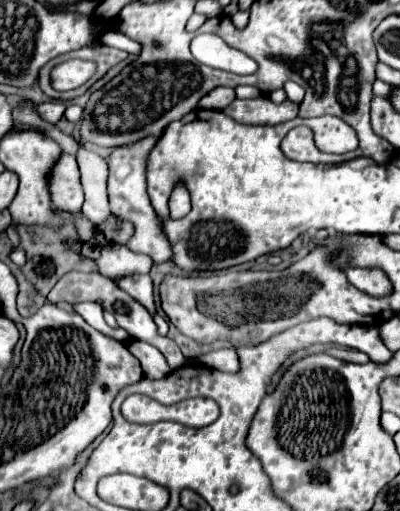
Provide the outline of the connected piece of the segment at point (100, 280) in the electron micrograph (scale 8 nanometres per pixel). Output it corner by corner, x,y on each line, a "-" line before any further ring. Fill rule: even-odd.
68,272
66,276
62,276
62,278
58,280
56,288
54,288
52,294
50,294
50,300
52,300
52,302
70,302
70,304
86,302
86,300
92,300
92,302
98,302
98,300
100,300
102,306
104,306
108,312
114,314
114,318
116,318
116,322
120,324
120,328
124,328
130,336
140,338
140,340
150,342
152,346
156,346
156,348
164,354
164,358
168,360
168,366
170,366
172,370
176,370
176,368
180,368
180,366
186,364
186,358
184,358
184,354
180,352
180,348
178,348
172,340
158,336
156,324
154,324
150,312
148,312
140,302
136,302
132,296
128,296
124,290
120,290
110,278
106,278
106,276
98,274
98,272
92,272
92,274

